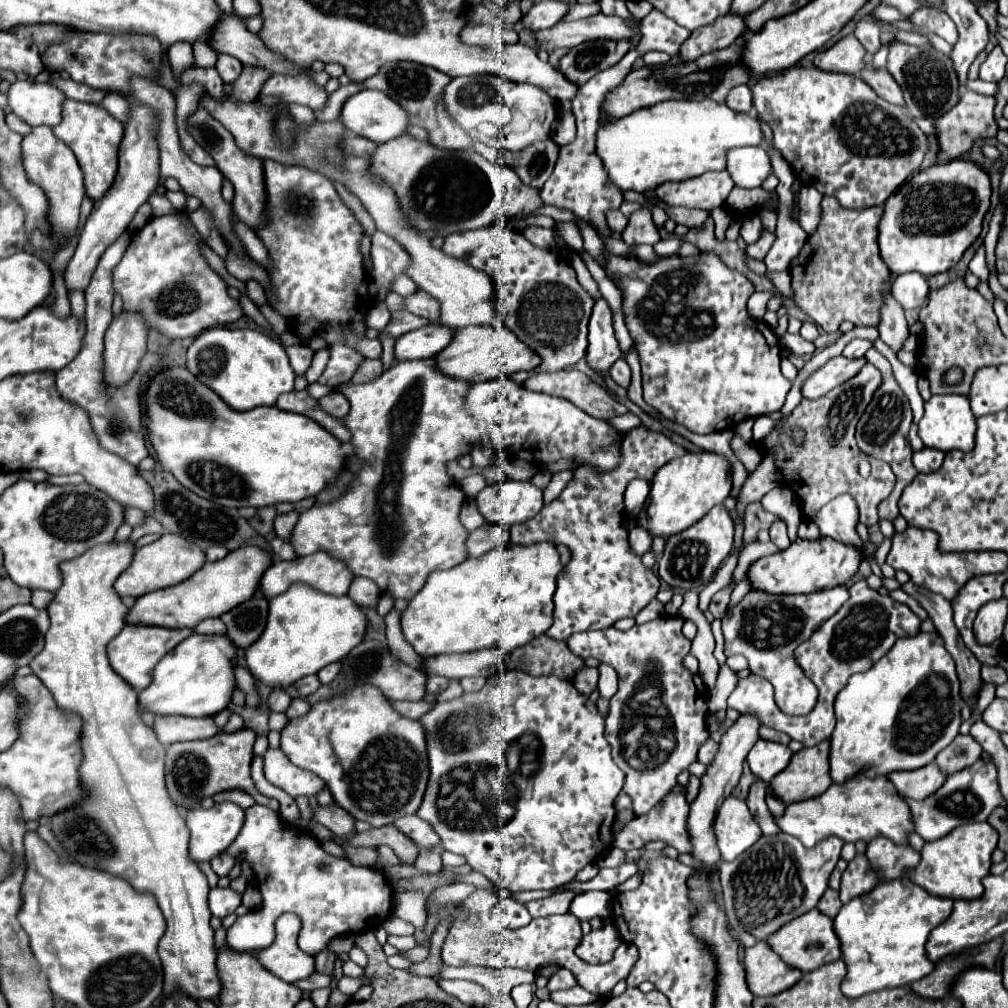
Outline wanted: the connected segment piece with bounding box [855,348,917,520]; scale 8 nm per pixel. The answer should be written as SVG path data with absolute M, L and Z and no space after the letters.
M871 348L871 350L865 354L865 358L881 372L883 382L881 382L881 386L875 390L873 400L869 402L865 414L861 416L861 420L859 420L859 424L857 424L857 434L855 434L855 438L857 438L859 448L861 448L865 454L869 454L869 456L873 456L873 458L879 458L879 460L885 460L885 462L893 468L895 476L897 476L895 490L879 504L879 518L895 520L895 518L899 516L897 502L899 502L903 490L909 486L909 482L917 476L917 470L915 470L915 466L913 466L913 462L911 462L911 452L913 452L913 450L911 450L911 444L909 444L909 438L907 438L907 436L909 436L909 426L911 426L911 420L913 420L913 412L911 412L911 406L909 406L907 396L903 394L903 390L899 388L899 384L897 384L895 378L893 378L891 364L887 362L887 358L881 356L875 348Z

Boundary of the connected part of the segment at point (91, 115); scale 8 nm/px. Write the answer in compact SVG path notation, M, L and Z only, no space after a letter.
M75 100L63 102L63 120L53 128L53 134L61 138L77 156L79 166L85 174L85 192L87 196L97 202L111 186L117 174L117 150L123 138L123 124L113 118L105 108Z

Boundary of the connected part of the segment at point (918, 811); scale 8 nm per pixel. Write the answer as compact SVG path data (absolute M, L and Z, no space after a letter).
M959 770L953 776L949 776L945 780L945 784L929 798L919 800L919 802L907 800L911 814L913 814L913 820L915 820L915 832L919 836L923 836L927 842L931 842L931 840L943 838L945 834L949 834L953 828L957 828L961 824L985 822L987 820L987 802L973 802L975 790L981 790L981 788L973 788L973 786L975 784L969 778L969 770Z

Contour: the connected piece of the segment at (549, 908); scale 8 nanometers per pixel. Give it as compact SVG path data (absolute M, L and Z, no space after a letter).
M559 892L559 894L551 894L543 900L533 900L533 902L527 902L527 910L533 918L539 918L539 916L551 916L551 914L565 914L569 910L569 904L573 900L573 892Z

